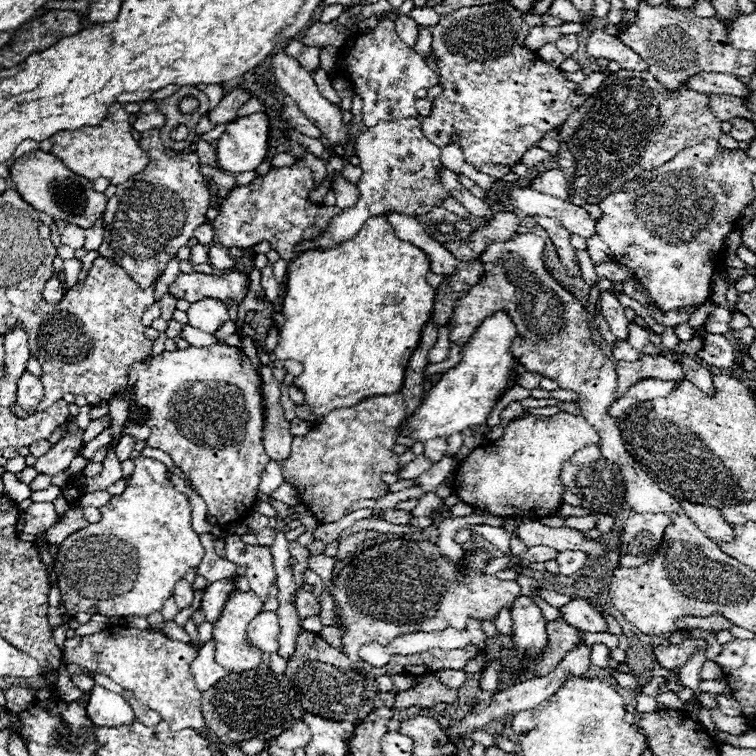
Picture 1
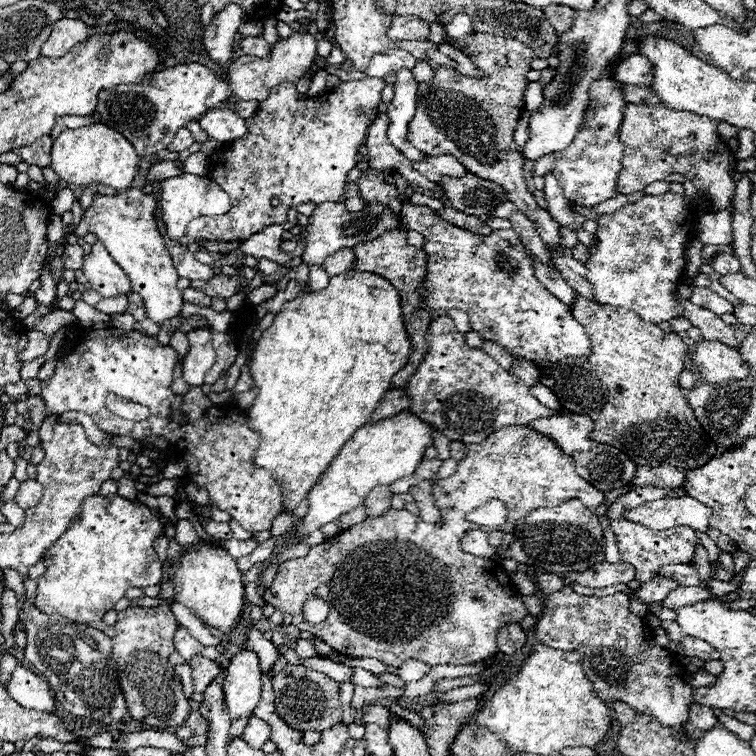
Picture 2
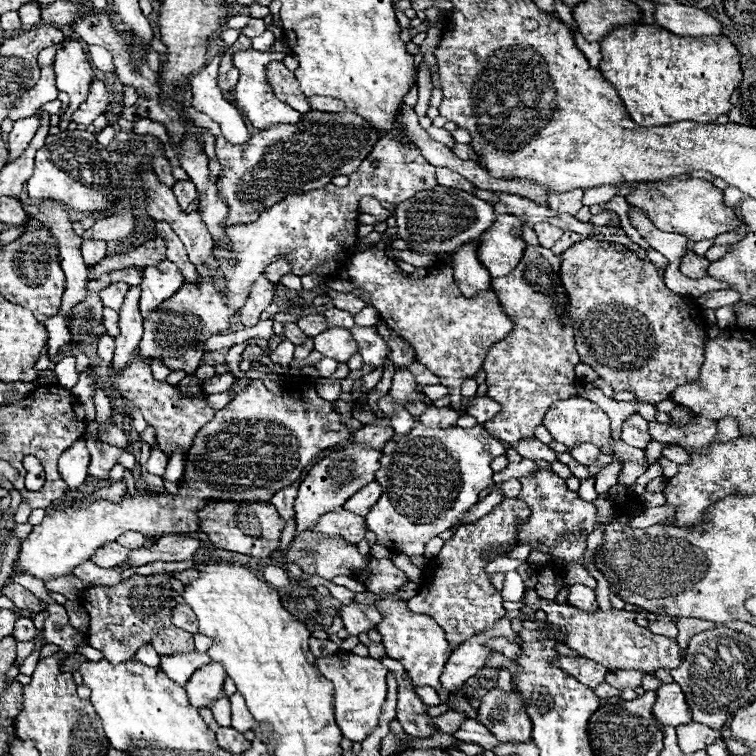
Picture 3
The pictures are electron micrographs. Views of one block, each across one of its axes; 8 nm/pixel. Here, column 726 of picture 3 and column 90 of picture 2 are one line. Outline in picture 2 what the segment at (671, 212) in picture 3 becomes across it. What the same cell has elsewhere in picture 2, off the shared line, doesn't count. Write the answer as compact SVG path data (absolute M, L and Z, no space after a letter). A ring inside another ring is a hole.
M130 188L118 196L96 196L92 206L84 210L84 216L80 224L76 226L74 234L84 236L88 232L96 234L98 240L106 246L108 254L126 270L132 290L142 296L146 316L156 322L158 326L174 316L180 316L180 310L184 306L182 292L178 290L178 274L174 270L172 260L168 258L168 250L164 246L164 240L156 228L154 212L158 204L154 194L146 194L140 188Z

